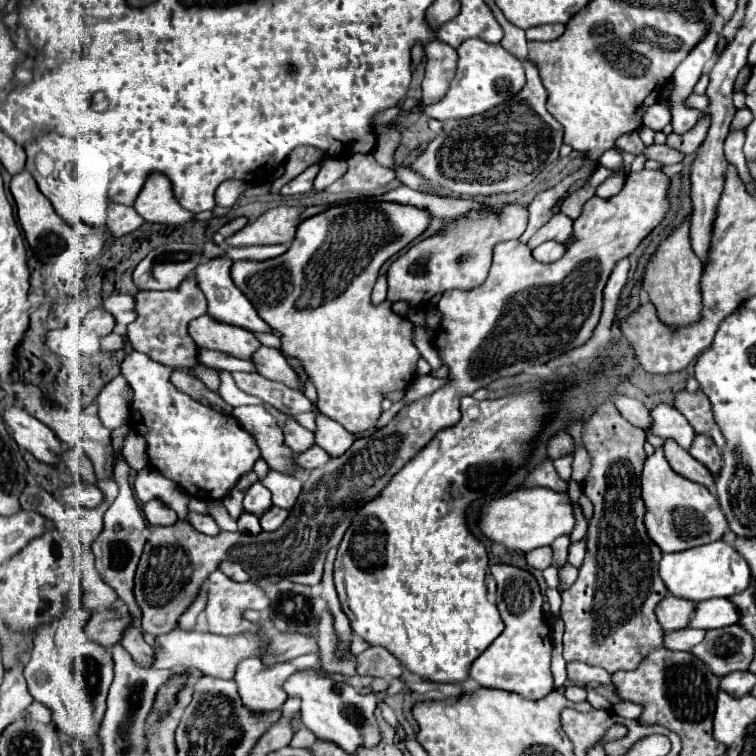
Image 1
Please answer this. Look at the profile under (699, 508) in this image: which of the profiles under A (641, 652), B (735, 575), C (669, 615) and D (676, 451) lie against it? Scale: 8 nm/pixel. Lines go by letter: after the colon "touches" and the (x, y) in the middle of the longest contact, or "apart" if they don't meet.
A: touches (644, 509)
B: touches (691, 547)
C: apart
D: touches (680, 473)

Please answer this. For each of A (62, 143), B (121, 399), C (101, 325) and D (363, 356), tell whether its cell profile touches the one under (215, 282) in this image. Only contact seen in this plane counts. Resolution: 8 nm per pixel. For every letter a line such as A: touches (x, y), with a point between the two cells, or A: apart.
A: apart
B: apart
C: apart
D: touches (249, 299)

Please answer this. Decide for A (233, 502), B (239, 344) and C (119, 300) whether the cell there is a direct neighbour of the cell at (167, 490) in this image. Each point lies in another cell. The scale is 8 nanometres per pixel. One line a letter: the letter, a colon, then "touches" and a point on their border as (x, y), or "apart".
A: apart
B: apart
C: apart

